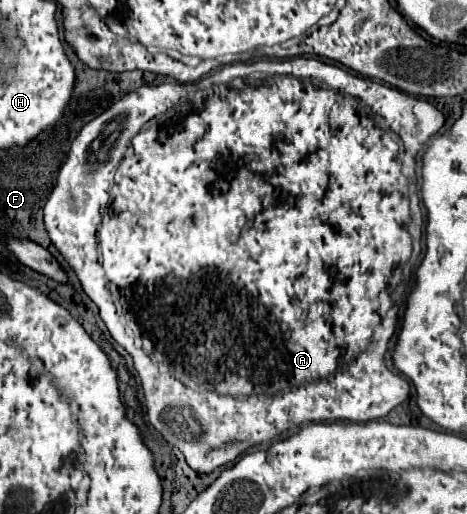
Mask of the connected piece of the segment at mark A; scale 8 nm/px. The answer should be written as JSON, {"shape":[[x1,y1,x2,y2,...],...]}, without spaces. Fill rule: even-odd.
{"shape":[[256,58,252,62,222,66,208,78,192,84,164,82,158,86,140,86,110,104,100,116,90,120,80,130,44,206,46,232,58,252,76,272,84,292,98,306,100,318,108,326,112,338,132,356,144,388,144,406,150,424,166,438,168,444,176,446,184,454,190,468,208,474,236,460,248,448,308,422,366,422,384,418,392,408,408,398,410,384,384,364,388,340,395,333,399,321,399,308,395,304,392,306,388,288,402,282,402,268,412,254,408,224,412,224,410,228,420,228,420,224,423,224,420,198,416,194,416,154,442,126,444,114,430,102,404,94,396,88,388,88,370,78,362,78,336,65,320,62,316,58]]}

